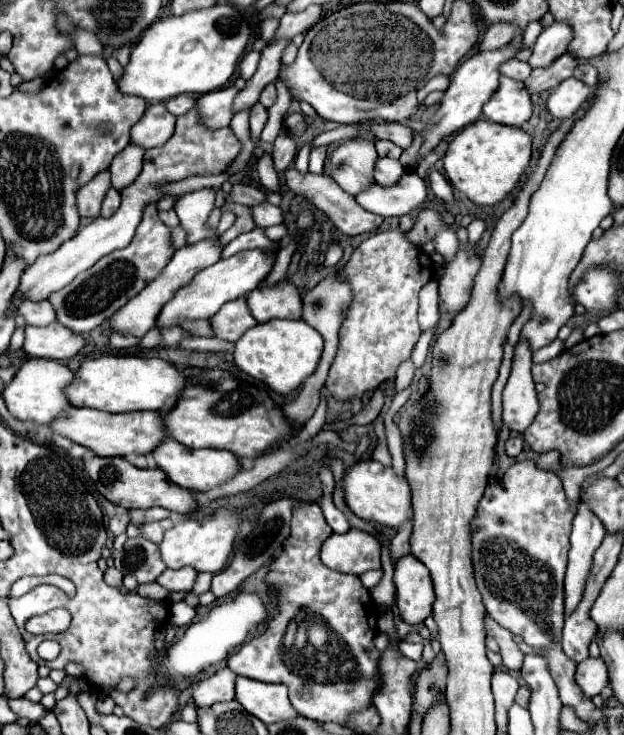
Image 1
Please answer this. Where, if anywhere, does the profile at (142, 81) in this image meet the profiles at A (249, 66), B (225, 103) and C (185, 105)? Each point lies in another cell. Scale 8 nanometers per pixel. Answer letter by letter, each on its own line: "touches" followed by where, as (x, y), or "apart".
A: touches (238, 63)
B: touches (209, 92)
C: touches (179, 95)

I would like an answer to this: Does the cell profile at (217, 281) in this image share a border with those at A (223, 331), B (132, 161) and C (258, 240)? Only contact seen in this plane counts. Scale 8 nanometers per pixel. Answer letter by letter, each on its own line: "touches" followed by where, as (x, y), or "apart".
A: touches (227, 302)
B: apart
C: touches (249, 249)

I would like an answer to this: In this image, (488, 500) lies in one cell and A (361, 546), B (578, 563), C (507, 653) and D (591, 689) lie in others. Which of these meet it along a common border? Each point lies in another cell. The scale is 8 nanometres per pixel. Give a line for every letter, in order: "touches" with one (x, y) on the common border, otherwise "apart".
A: apart
B: touches (567, 560)
C: touches (500, 624)
D: touches (579, 686)

